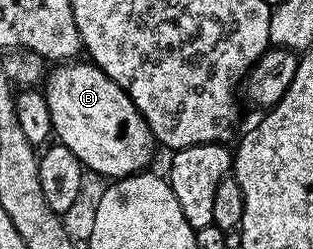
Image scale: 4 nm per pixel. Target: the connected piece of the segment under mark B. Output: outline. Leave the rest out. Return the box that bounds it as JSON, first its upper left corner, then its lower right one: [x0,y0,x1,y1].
[43,61,155,181]

